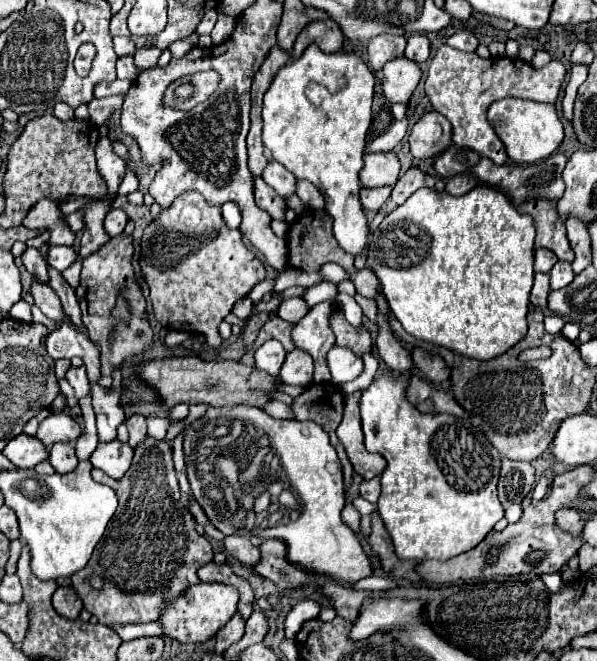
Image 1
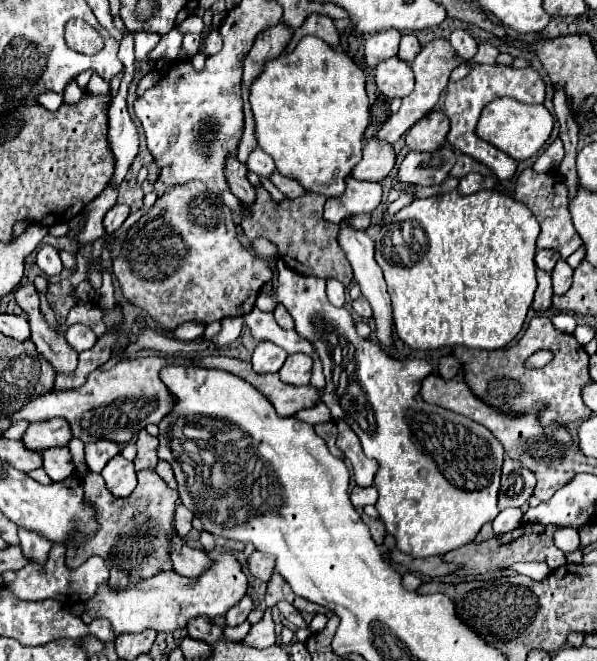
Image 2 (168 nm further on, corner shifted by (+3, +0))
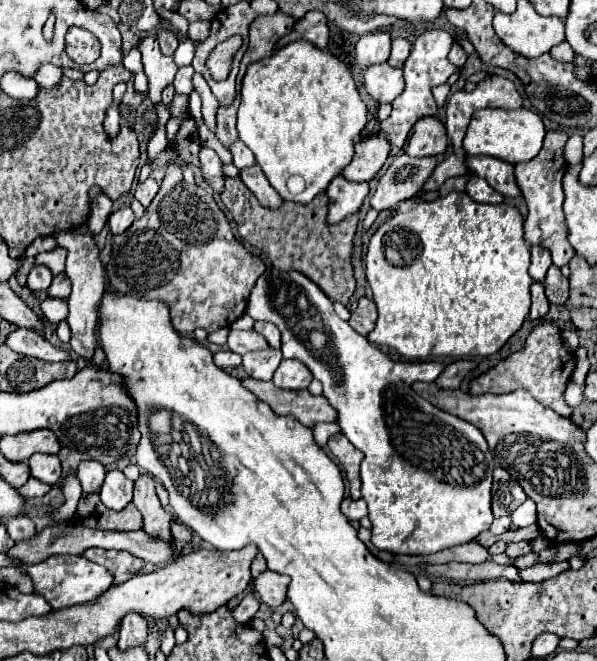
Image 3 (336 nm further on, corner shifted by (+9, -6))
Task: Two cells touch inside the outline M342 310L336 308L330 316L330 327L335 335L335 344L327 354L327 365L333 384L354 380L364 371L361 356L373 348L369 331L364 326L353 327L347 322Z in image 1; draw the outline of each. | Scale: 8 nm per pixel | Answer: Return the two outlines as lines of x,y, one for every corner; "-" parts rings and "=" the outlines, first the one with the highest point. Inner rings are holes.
338,308
330,316
329,323
335,335
335,344
349,347
359,356
370,352
373,349
371,333
364,326
353,327
344,316
342,310
=
332,344
327,354
327,365
333,384
354,380
364,371
361,356
349,347

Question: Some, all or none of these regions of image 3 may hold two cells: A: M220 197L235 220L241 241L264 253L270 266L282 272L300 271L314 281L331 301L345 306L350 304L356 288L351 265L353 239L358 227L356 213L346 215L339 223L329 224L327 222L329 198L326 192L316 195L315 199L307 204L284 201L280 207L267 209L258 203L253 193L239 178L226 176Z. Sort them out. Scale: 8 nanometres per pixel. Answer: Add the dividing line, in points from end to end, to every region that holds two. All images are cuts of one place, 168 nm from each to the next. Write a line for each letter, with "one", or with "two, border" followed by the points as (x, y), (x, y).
A: one

